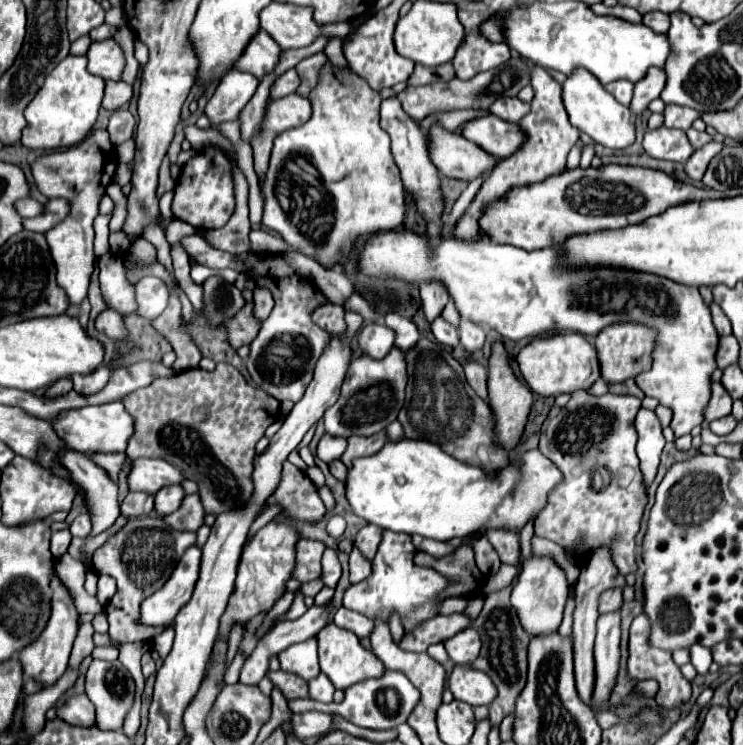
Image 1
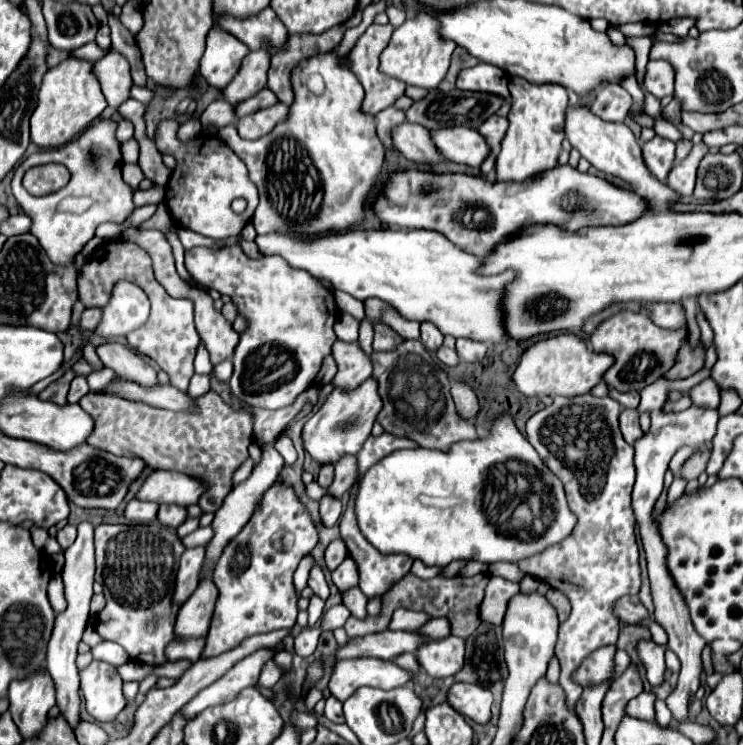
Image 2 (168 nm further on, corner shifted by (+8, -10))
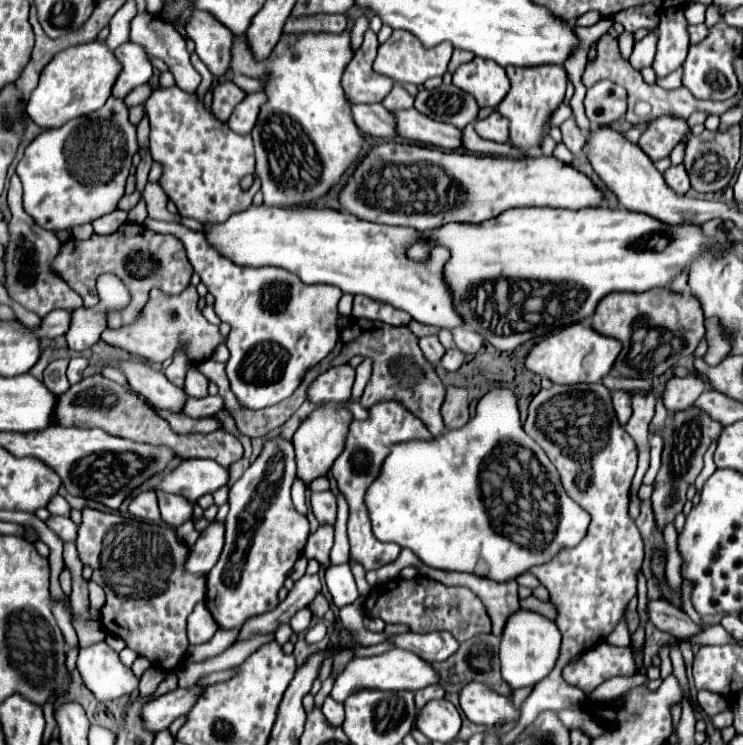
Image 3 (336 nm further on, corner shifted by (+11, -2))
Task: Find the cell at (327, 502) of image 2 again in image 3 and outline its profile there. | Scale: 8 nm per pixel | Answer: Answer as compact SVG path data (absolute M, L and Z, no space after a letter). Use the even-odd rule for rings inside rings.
M324 524L314 534L310 534L308 546L304 548L304 556L306 558L316 558L324 566L328 566L330 564L328 562L328 554L330 554L332 542L334 542L334 528L332 528L332 524L330 526Z

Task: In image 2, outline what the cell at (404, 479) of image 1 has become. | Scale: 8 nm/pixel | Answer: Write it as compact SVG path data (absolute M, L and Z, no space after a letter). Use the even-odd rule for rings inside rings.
M501 412L493 418L491 434L485 440L463 440L451 446L449 452L427 448L397 450L371 466L359 482L355 514L365 538L385 554L403 552L427 562L427 566L439 568L453 560L477 560L483 564L521 562L561 542L575 528L577 518L567 506L563 484L549 478L555 478L555 474L551 474L535 448L517 430L511 414ZM509 460L519 460L535 468L551 488L555 520L541 538L531 542L499 534L487 520L489 490L501 490L497 474L505 470Z

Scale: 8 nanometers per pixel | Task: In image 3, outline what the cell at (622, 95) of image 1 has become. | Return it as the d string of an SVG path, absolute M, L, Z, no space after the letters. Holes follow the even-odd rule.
M600 80L592 88L588 88L584 106L586 106L586 116L592 126L612 124L614 120L624 116L624 110L626 110L624 88L616 86L614 82Z

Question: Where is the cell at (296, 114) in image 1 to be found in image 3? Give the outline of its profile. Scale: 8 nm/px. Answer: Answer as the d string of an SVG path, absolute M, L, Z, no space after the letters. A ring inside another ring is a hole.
M264 92L248 94L244 98L244 102L240 102L236 106L236 110L232 112L232 116L228 120L228 126L236 134L250 134L254 124L256 124L256 120L258 120L258 114L260 114L260 108L262 108L264 102L266 102L266 94Z

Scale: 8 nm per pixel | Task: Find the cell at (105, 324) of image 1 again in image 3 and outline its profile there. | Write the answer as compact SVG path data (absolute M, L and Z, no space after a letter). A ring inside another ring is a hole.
M110 360L108 366L122 370L128 384L138 394L148 398L148 402L152 402L154 406L182 412L186 392L182 388L172 386L172 382L168 382L168 378L162 372L152 370L142 360Z

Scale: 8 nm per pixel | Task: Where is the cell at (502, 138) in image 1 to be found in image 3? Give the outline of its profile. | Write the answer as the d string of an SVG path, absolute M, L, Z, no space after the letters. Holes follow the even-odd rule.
M400 110L394 112L398 122L398 136L418 144L430 144L444 150L462 150L462 130L446 124L436 122L418 110Z

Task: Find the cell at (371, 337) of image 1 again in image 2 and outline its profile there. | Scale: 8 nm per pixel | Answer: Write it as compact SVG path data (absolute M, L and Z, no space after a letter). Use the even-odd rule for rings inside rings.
M337 340L333 344L333 358L337 360L337 366L339 366L337 374L331 380L333 388L355 390L373 372L369 356L365 352L361 352L361 348L357 346L357 342L345 344L345 342Z

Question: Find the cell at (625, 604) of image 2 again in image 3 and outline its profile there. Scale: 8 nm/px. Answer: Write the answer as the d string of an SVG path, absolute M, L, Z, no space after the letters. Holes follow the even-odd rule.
M652 600L652 602L648 602L646 612L648 612L648 620L658 630L664 630L664 632L672 634L678 640L700 632L700 628L682 610L676 610L670 602Z

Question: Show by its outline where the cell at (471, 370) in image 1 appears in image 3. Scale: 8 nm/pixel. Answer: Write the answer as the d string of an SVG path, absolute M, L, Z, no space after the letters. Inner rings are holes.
M458 386L446 388L442 416L444 416L446 428L462 428L470 420L470 398L466 388L458 388Z

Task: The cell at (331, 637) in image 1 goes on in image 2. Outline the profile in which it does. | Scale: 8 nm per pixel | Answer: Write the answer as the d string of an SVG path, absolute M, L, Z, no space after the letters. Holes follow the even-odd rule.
M355 658L355 660L335 662L329 690L337 700L345 702L361 686L393 690L399 686L407 686L411 680L413 674L399 668L393 662L377 658Z

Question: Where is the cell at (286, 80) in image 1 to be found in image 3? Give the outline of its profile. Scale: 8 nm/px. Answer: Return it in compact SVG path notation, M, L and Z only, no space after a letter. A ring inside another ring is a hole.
M234 82L218 84L212 94L214 94L212 112L214 112L214 116L216 116L218 120L222 120L222 122L228 122L234 106L238 106L238 104L244 100L244 96L246 96L246 92L240 90Z

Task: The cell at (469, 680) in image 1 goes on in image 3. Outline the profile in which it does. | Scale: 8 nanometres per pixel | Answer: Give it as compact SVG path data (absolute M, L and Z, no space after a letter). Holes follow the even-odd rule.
M470 682L460 692L460 708L474 724L492 728L494 724L506 724L520 718L520 712L512 706L508 696L500 696L486 688L482 682Z

